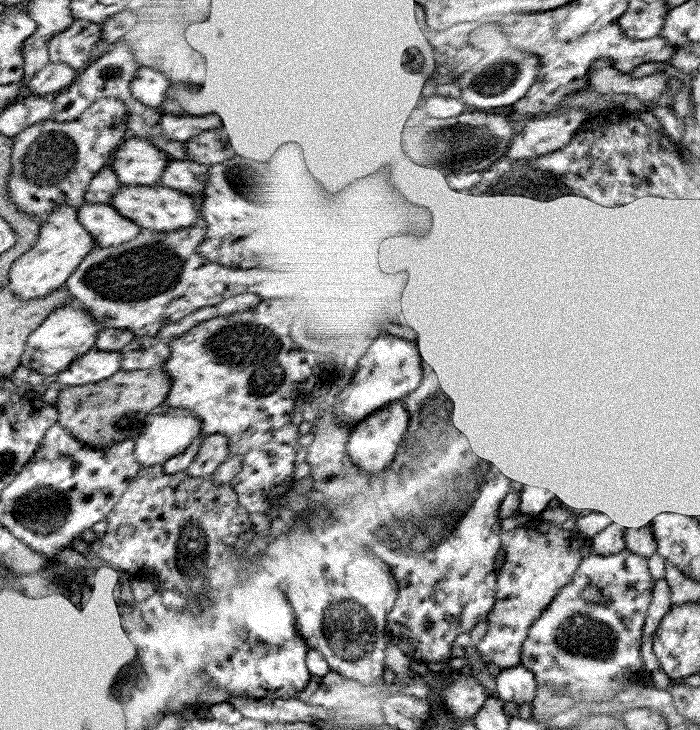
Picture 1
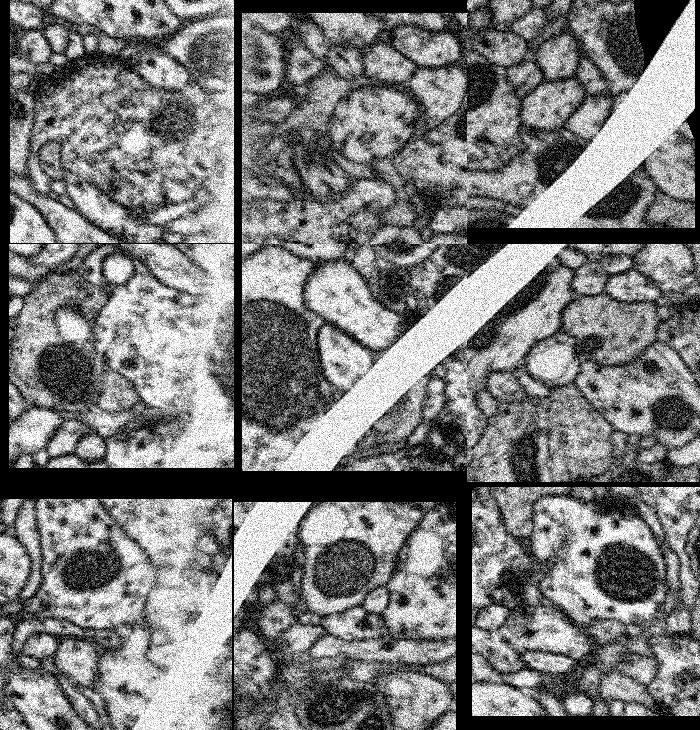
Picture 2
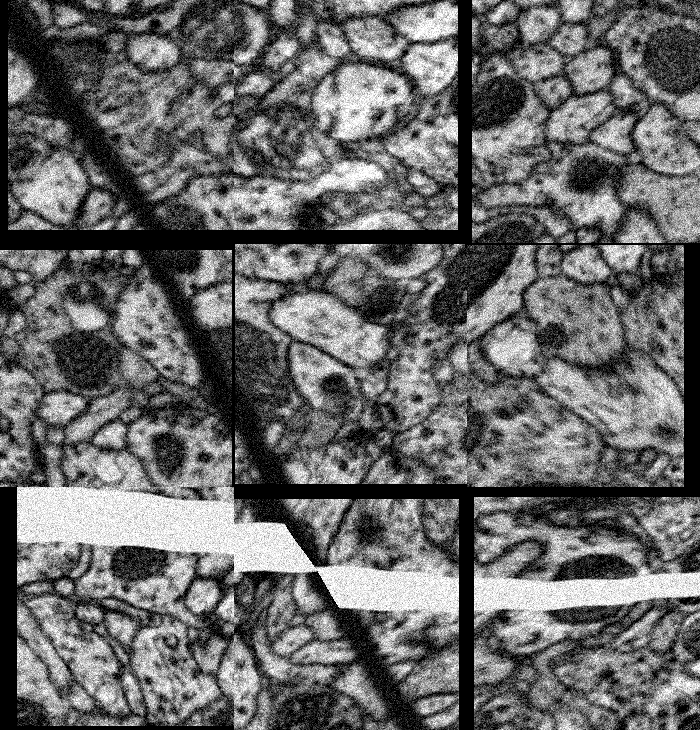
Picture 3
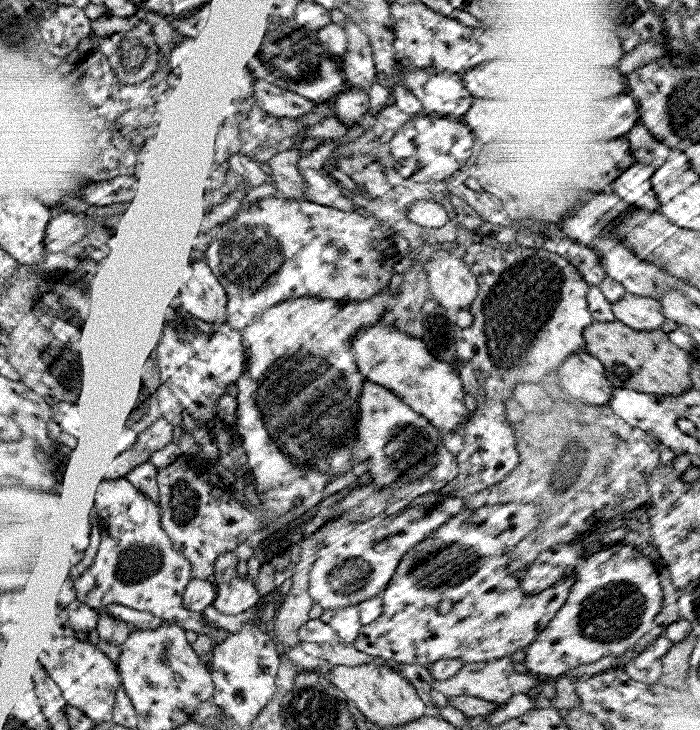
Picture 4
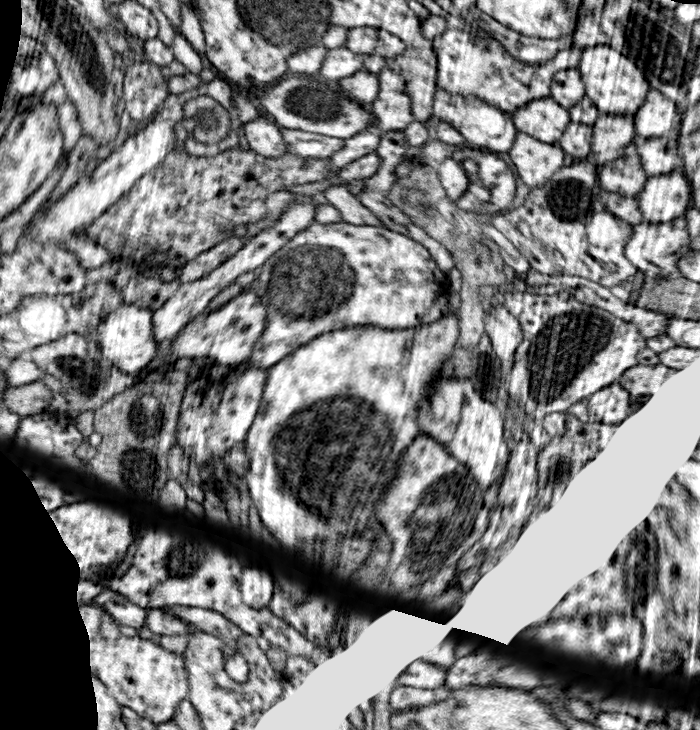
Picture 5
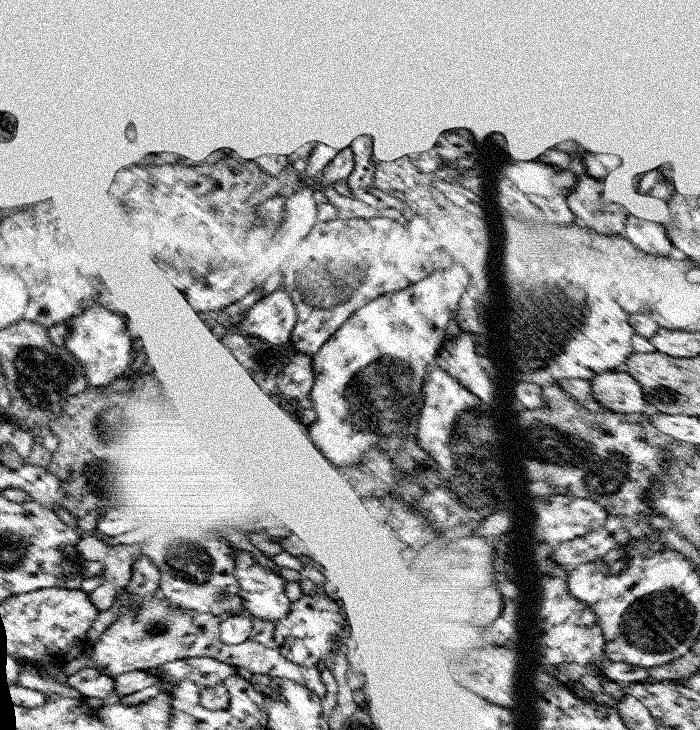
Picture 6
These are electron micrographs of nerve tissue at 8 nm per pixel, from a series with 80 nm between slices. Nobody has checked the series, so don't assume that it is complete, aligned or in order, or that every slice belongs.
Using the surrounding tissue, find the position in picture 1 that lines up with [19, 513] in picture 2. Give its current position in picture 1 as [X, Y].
[670, 582]

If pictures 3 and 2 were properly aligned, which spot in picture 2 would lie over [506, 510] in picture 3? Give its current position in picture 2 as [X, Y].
[546, 495]

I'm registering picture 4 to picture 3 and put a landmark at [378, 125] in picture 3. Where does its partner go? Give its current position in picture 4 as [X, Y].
[445, 169]

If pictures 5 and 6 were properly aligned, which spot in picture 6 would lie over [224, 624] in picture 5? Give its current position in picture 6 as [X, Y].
[204, 663]

